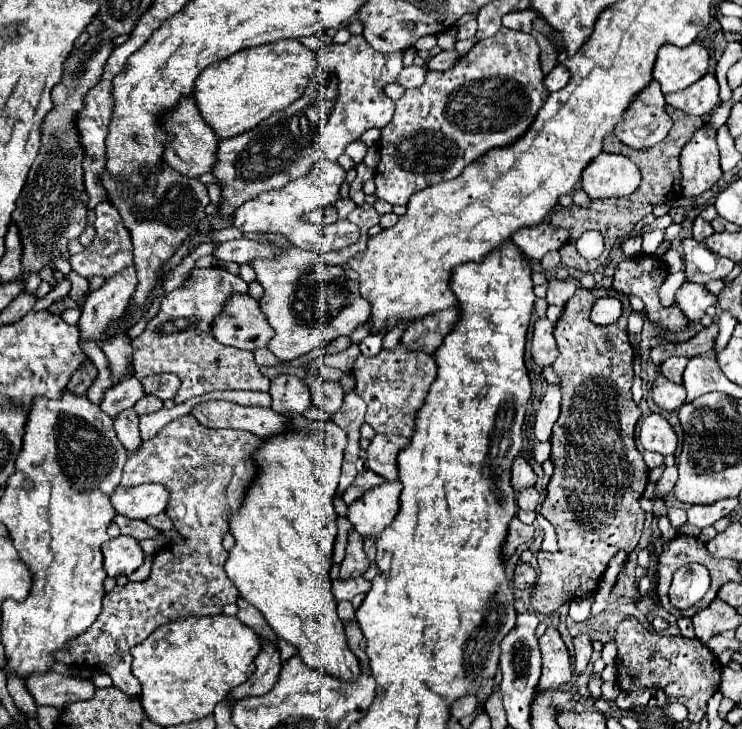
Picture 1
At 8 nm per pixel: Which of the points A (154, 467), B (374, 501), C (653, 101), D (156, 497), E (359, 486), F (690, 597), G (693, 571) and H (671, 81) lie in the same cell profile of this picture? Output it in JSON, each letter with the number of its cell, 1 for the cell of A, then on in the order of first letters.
{"A":1,"B":2,"C":3,"D":4,"E":5,"F":6,"G":6,"H":7}

